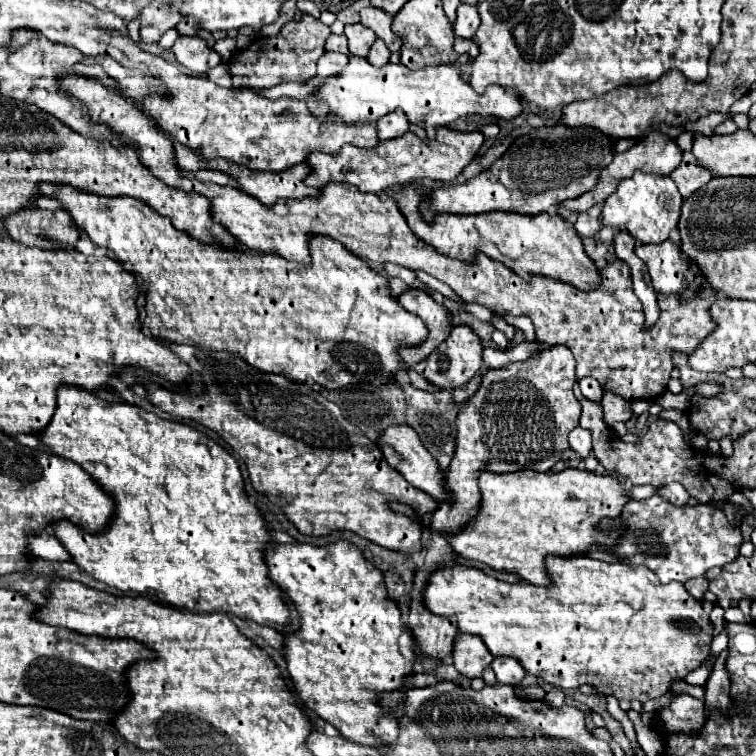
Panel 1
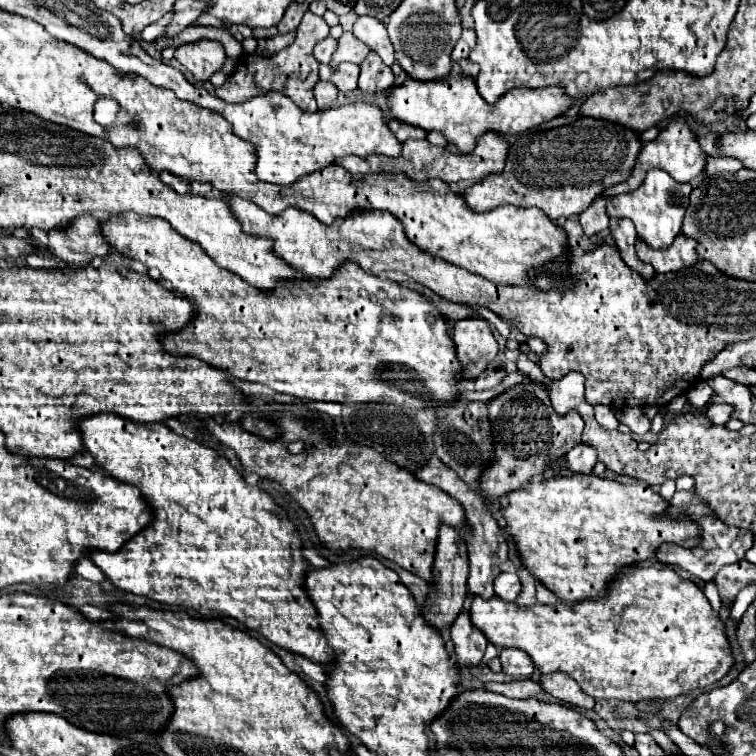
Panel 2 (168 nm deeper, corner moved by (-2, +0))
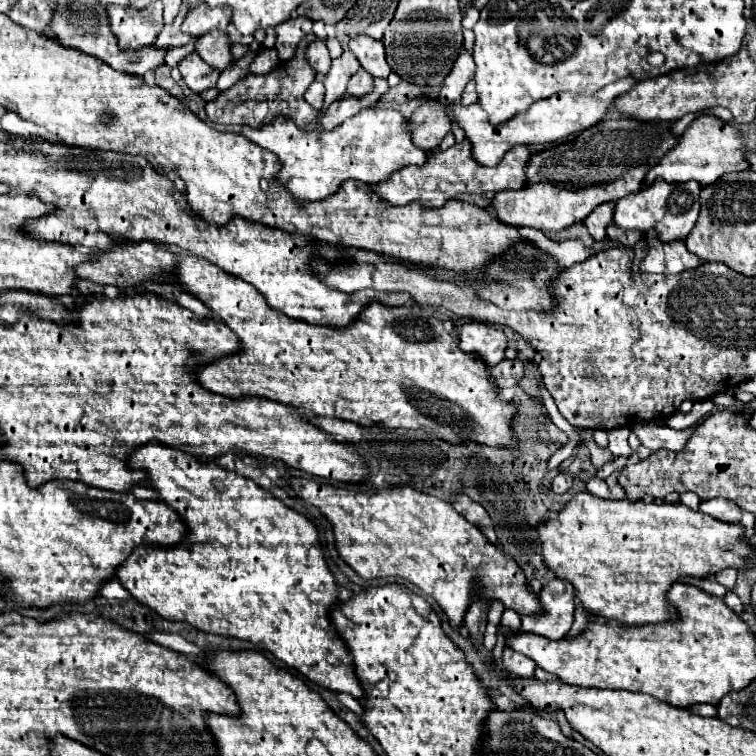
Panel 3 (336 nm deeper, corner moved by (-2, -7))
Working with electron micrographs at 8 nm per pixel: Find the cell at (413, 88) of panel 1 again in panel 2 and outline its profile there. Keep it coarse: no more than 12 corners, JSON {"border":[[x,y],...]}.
{"border":[[472,78],[392,88],[388,116],[438,130],[462,154],[486,132],[522,134],[562,116],[560,86],[496,104]]}

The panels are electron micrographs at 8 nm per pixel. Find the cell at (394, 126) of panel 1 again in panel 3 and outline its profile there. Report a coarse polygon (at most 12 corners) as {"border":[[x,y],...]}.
{"border":[[428,101],[408,119],[416,147],[436,151],[450,131],[440,109]]}

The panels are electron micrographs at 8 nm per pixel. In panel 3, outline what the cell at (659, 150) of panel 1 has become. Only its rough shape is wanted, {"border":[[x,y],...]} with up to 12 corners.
{"border":[[702,115],[646,175],[710,185],[746,171],[734,127]]}

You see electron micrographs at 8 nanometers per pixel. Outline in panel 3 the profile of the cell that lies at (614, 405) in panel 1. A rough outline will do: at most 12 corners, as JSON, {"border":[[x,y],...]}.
{"border":[[654,421],[630,429],[644,447],[684,449],[690,429],[674,431]]}

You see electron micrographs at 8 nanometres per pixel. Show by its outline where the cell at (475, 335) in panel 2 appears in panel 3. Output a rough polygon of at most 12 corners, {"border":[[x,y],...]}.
{"border":[[494,325],[460,327],[460,349],[490,369],[504,359],[506,335]]}

